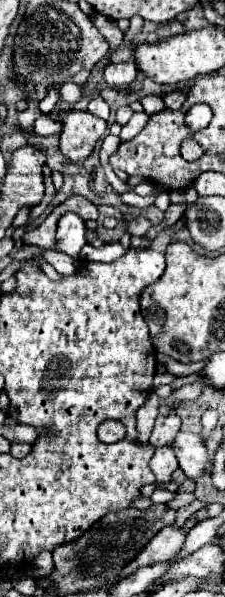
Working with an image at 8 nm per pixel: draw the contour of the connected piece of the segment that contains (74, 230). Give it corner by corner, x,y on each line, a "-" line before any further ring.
64,212
58,220
58,232
56,232
58,250
76,258
82,246
86,244
84,232
86,232
84,220
76,212

